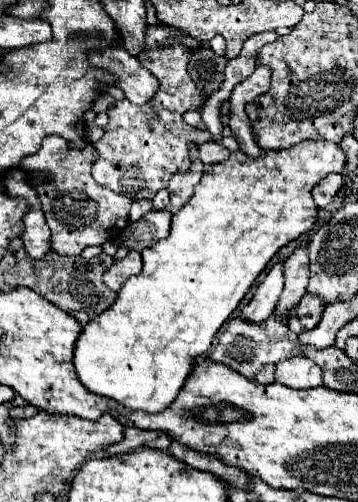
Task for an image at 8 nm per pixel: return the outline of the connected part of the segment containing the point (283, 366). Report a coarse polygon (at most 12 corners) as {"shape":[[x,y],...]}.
{"shape":[[308,357],[276,363],[276,383],[292,389],[322,385]]}

